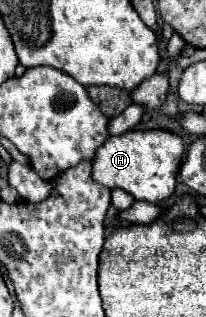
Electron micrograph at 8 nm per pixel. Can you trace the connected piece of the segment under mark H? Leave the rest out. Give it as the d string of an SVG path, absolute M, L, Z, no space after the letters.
M132 129L124 135L110 137L92 159L92 179L108 189L124 189L138 201L160 203L176 189L176 173L182 161L182 139L168 131Z

